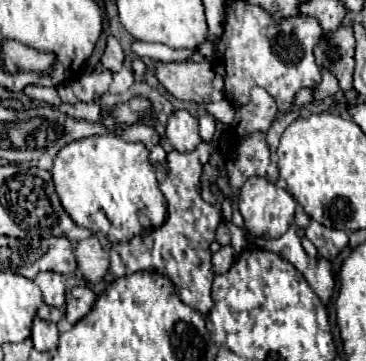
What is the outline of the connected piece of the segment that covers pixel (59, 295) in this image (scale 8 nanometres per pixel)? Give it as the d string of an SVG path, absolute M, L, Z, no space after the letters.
M40 272L34 278L36 286L42 290L44 302L48 306L62 308L64 306L64 276L58 272Z

